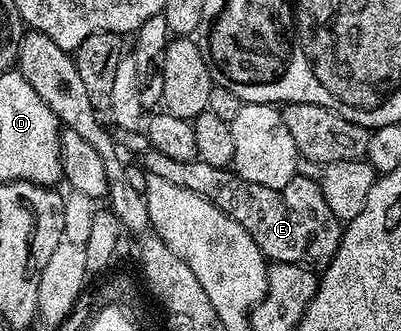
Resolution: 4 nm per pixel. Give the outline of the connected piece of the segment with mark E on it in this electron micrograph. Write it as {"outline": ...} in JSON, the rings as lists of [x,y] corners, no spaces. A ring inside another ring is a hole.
{"outline":[[[148,150],[141,155],[141,163],[150,174],[157,177],[165,177],[173,185],[181,185],[181,189],[189,189],[189,193],[197,193],[205,197],[217,209],[221,209],[230,219],[237,221],[249,237],[261,249],[264,259],[271,263],[289,262],[302,264],[310,269],[322,269],[330,264],[333,256],[339,252],[339,242],[345,234],[344,224],[329,209],[329,204],[325,202],[325,197],[321,193],[318,182],[309,177],[296,175],[285,189],[265,189],[265,185],[253,185],[253,181],[245,181],[234,170],[218,167],[217,165],[205,165],[205,161],[194,159],[193,161],[173,161],[167,159],[165,153],[157,153]]]}

